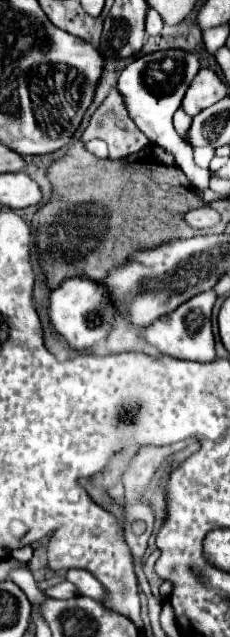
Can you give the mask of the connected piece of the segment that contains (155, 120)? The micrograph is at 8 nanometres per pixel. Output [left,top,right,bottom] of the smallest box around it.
[117,48,211,190]

